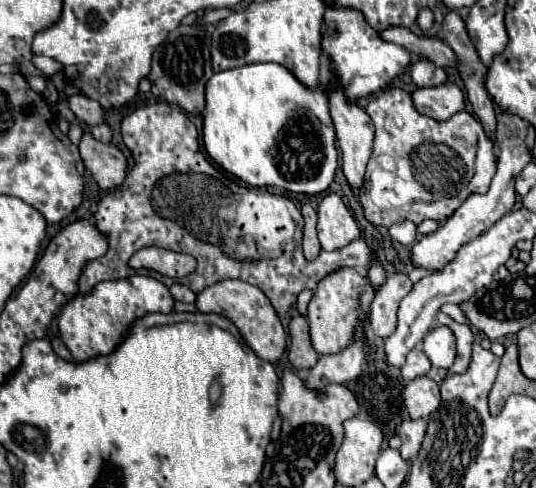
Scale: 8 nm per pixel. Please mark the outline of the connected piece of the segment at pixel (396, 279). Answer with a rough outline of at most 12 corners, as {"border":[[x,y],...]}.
{"border":[[392,273],[370,305],[370,329],[390,337],[398,303],[412,289],[408,275]]}

